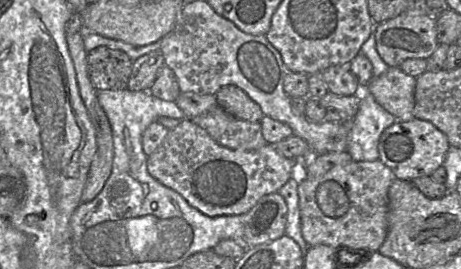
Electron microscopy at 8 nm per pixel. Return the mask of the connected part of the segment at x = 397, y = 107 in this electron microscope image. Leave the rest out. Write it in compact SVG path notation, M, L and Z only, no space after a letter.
M389 67L378 77L372 77L366 87L375 101L386 111L396 117L397 121L409 121L414 118L416 77L407 75L398 67Z

